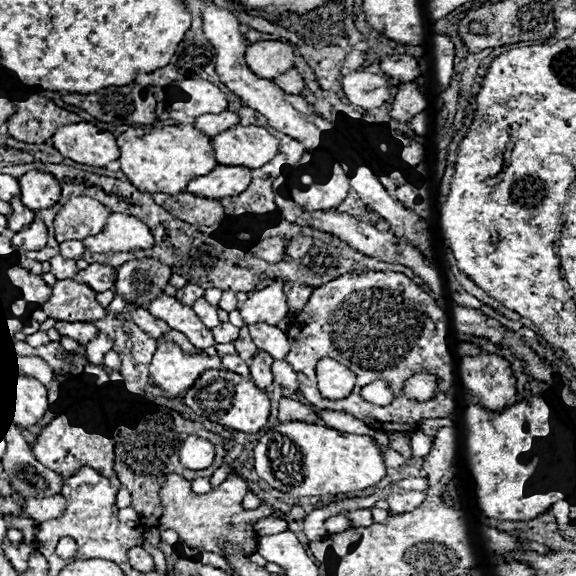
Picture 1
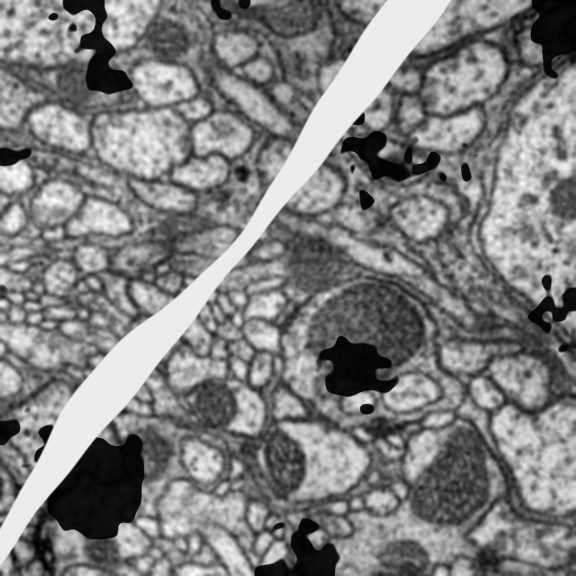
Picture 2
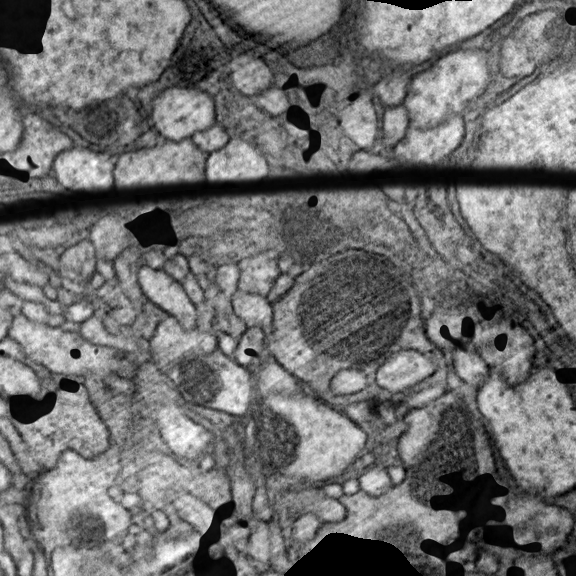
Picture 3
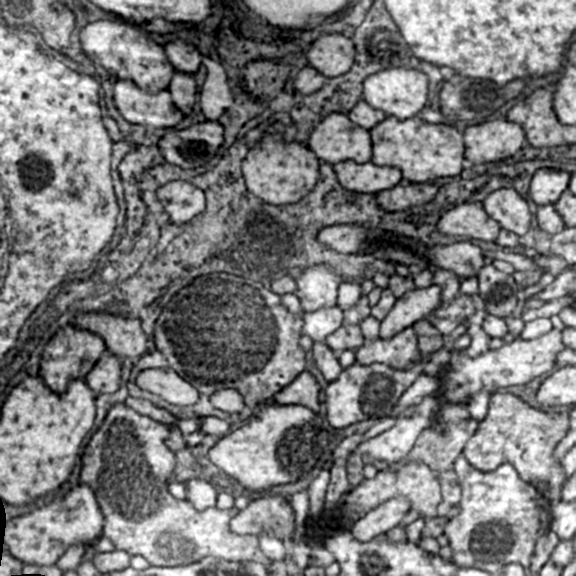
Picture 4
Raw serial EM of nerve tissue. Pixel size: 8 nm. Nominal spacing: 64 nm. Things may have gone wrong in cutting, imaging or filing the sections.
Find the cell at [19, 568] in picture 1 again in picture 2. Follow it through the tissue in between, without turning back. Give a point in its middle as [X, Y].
[24, 552]

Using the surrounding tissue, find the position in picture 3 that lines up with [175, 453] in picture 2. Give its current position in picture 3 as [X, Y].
[158, 430]

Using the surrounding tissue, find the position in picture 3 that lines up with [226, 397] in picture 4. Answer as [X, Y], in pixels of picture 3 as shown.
[347, 379]

